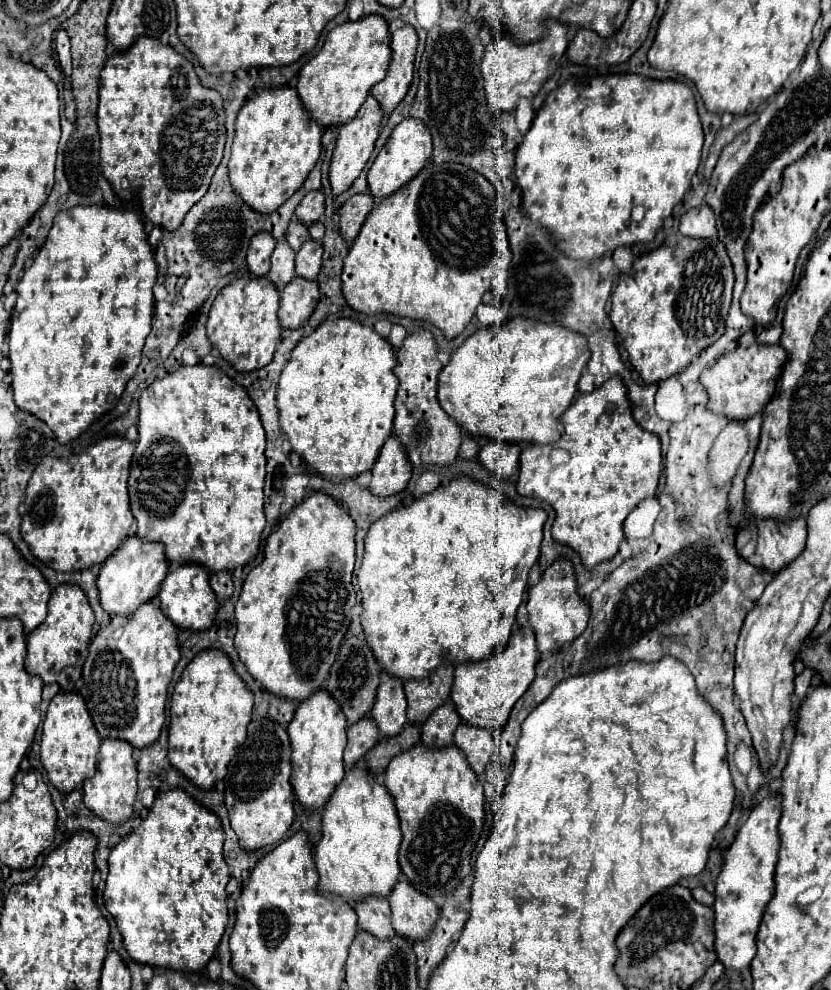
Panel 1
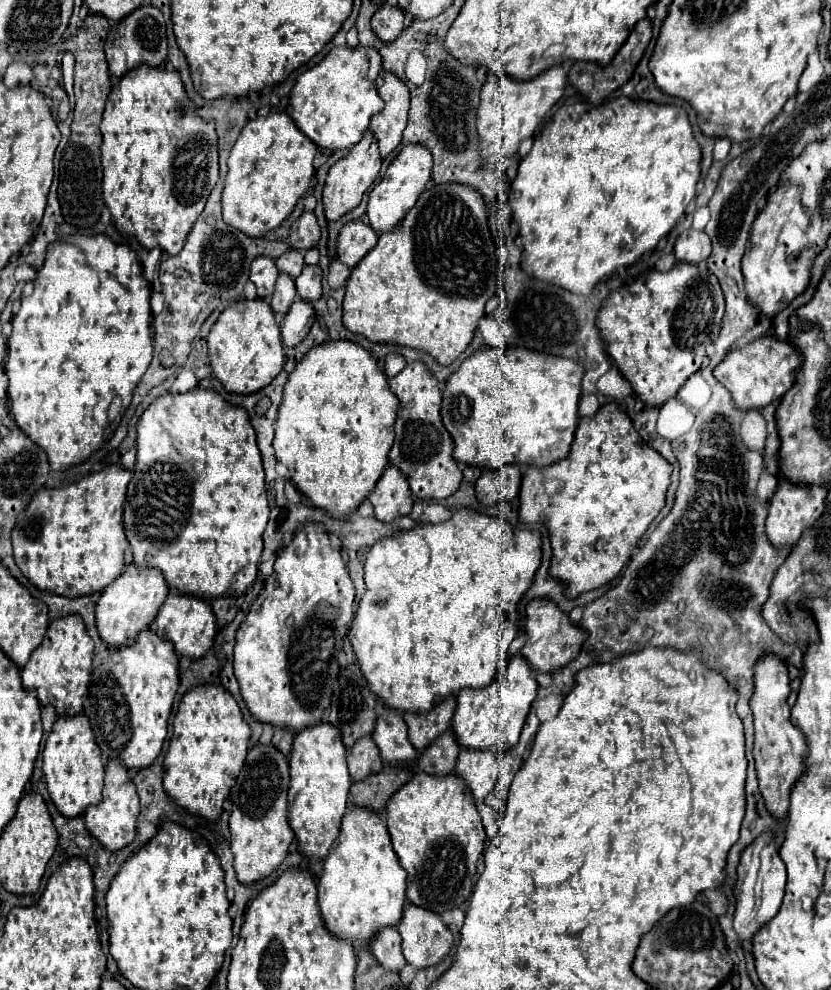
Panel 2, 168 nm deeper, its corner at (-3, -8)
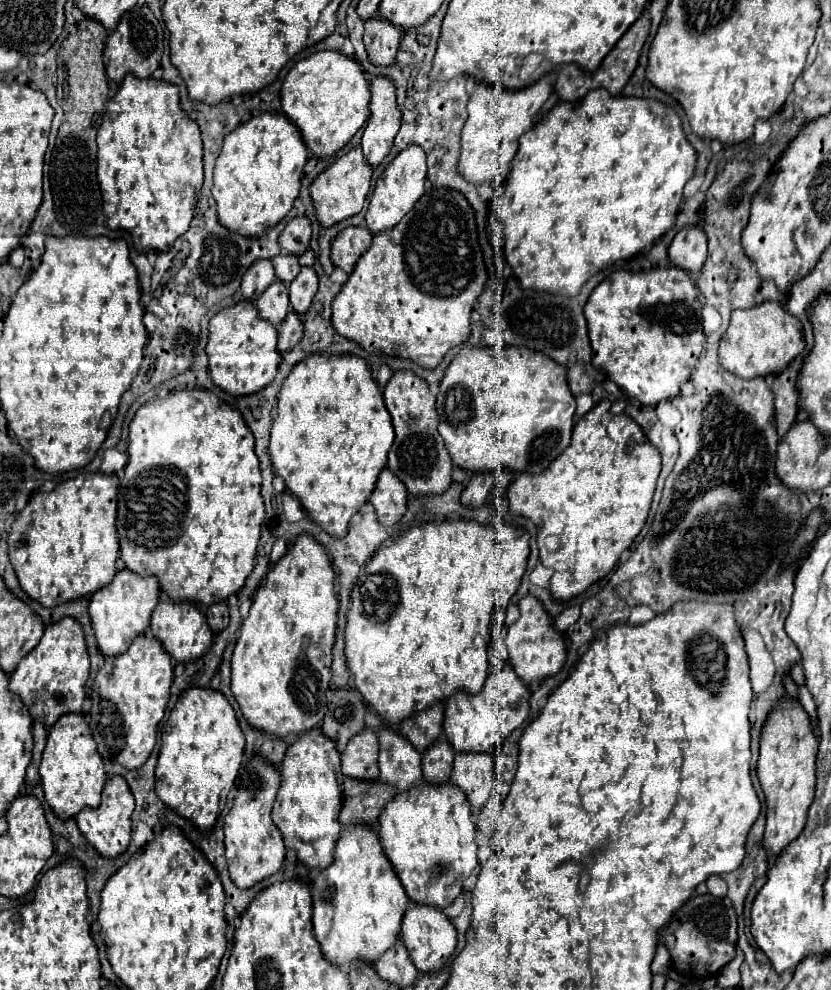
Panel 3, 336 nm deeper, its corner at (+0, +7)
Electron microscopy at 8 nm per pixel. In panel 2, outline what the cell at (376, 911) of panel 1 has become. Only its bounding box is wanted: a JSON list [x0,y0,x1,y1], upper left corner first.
[368,925,406,971]

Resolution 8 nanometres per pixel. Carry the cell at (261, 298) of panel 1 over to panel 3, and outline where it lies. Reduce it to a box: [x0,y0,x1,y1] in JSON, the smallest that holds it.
[209,300,281,396]

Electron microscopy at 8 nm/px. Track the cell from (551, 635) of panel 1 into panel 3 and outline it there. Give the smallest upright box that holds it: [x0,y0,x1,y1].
[503,596,567,686]

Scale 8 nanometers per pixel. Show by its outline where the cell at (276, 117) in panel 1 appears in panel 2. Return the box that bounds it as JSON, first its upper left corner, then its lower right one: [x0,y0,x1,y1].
[222,111,318,237]

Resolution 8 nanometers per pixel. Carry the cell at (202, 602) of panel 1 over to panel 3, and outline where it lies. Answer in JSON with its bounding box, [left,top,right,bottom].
[151,598,213,662]

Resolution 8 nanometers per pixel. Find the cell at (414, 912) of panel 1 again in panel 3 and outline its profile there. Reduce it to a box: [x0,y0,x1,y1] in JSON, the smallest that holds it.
[401,904,457,974]

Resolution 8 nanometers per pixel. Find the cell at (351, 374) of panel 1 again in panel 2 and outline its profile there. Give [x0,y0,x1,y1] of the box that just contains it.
[276,339,398,517]

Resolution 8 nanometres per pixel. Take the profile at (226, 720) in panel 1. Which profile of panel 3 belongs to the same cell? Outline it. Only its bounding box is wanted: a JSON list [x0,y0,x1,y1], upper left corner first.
[155,688,245,830]

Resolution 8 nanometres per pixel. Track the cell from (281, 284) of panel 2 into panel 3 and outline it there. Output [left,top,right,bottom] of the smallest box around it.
[255,280,289,326]

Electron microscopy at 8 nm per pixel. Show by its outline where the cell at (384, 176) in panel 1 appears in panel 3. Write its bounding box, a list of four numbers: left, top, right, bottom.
[365,148,427,234]

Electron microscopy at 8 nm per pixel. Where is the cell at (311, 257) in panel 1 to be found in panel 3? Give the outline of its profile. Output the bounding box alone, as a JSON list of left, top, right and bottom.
[289,268,317,318]

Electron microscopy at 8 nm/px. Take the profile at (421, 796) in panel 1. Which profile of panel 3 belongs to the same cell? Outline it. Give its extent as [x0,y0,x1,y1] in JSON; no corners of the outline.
[379,784,479,908]

